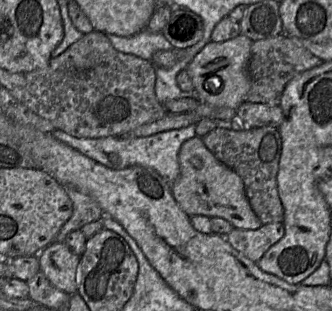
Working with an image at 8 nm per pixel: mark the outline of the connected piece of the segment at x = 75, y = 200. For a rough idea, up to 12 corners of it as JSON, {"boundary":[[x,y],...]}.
{"boundary":[[65,187],[73,213],[54,242],[82,226],[101,219],[100,205],[89,195]]}

